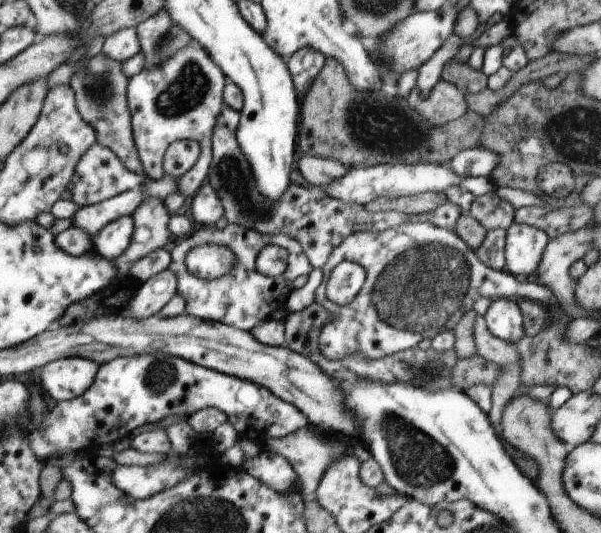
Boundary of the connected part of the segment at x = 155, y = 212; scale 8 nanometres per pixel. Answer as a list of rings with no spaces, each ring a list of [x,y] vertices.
[[[147,198],[145,202],[141,202],[141,206],[132,215],[135,224],[134,239],[130,247],[113,260],[119,270],[119,277],[129,275],[129,268],[134,262],[167,246],[172,233],[171,215],[161,198]]]

